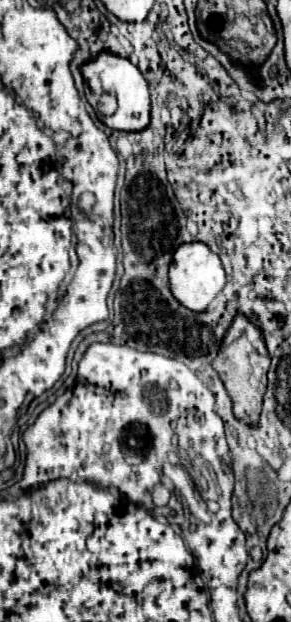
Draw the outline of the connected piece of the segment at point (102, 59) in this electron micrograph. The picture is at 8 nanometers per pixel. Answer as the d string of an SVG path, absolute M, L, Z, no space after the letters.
M101 52L95 60L87 62L83 68L83 80L85 80L85 96L93 108L97 108L101 94L111 94L117 98L117 112L111 116L99 116L99 120L109 126L111 130L121 130L121 132L141 132L147 128L151 122L151 102L149 102L149 92L147 92L147 82L139 68L131 64L127 58Z

